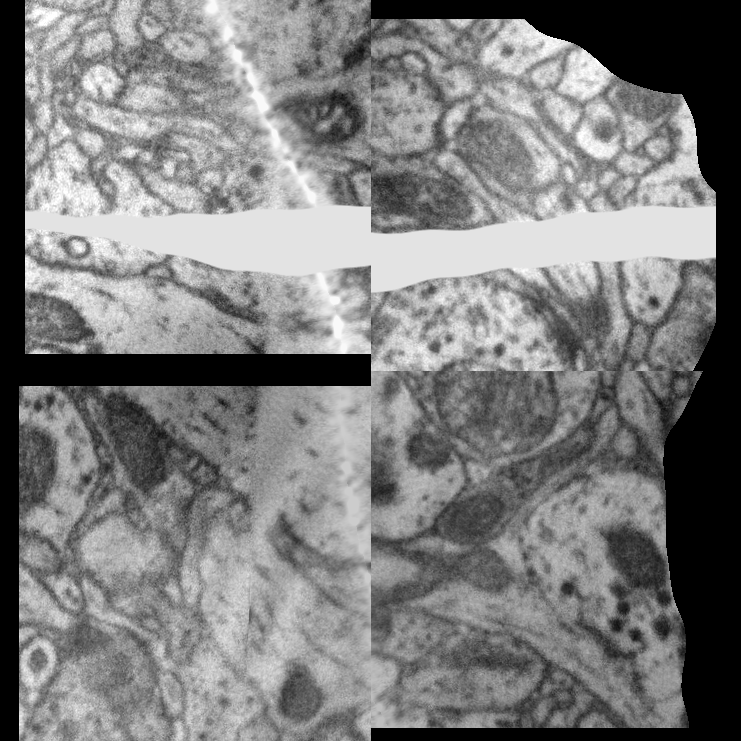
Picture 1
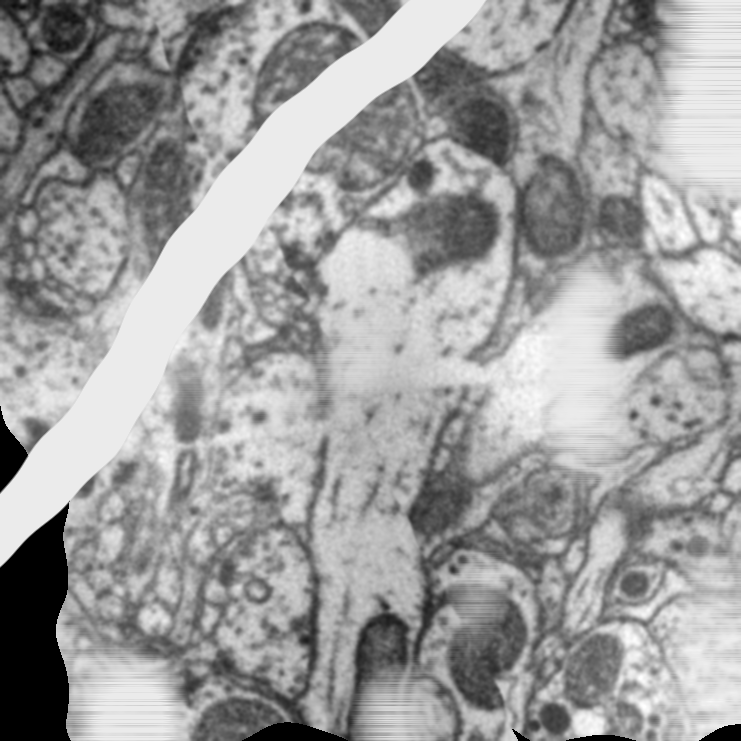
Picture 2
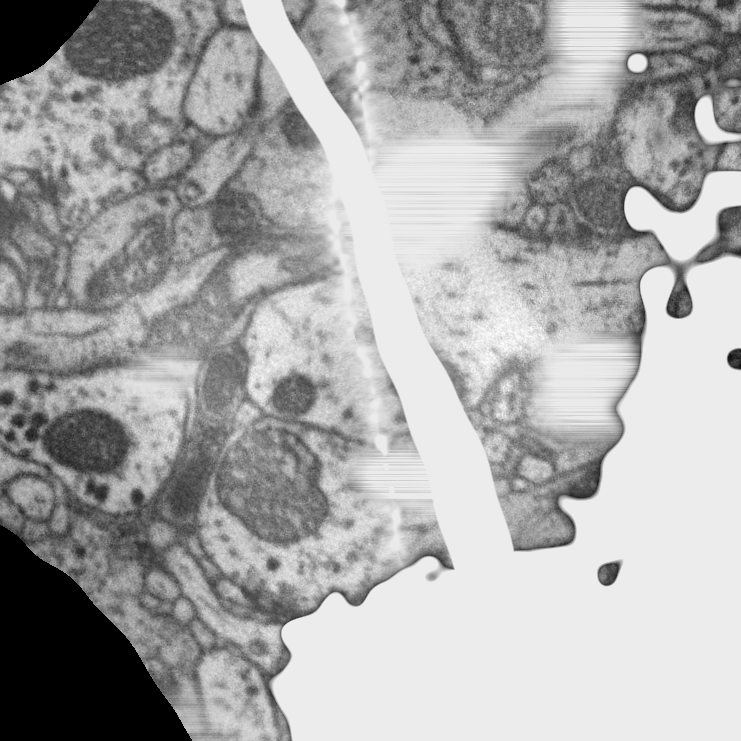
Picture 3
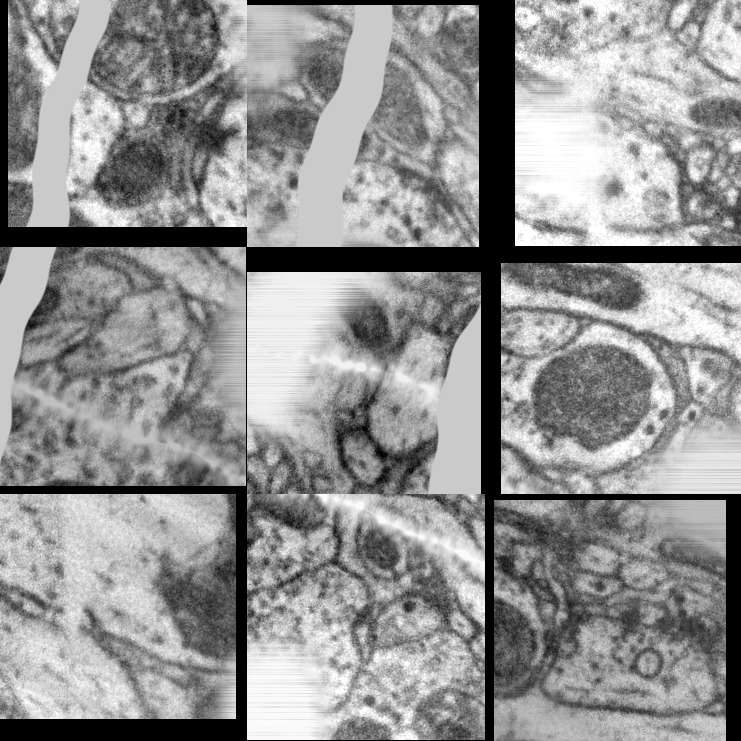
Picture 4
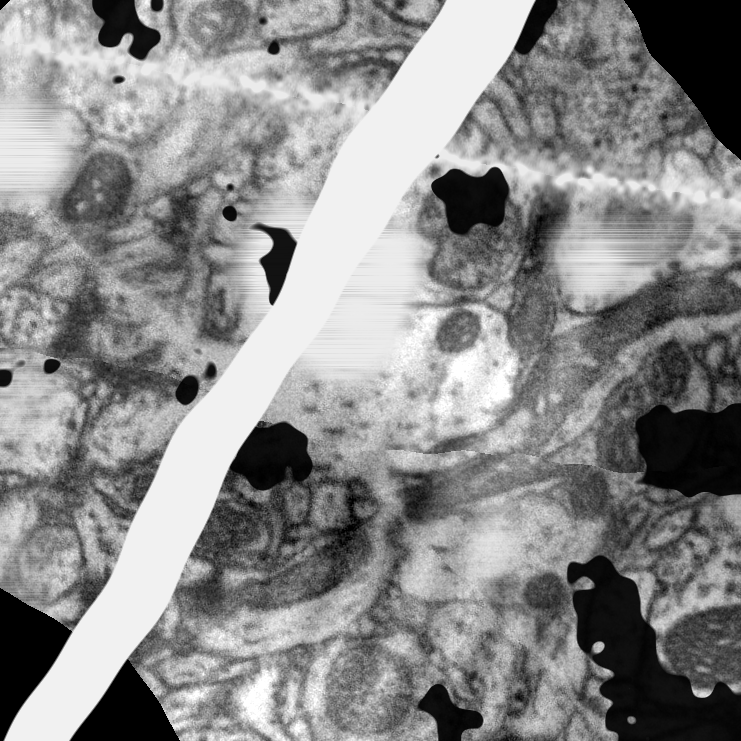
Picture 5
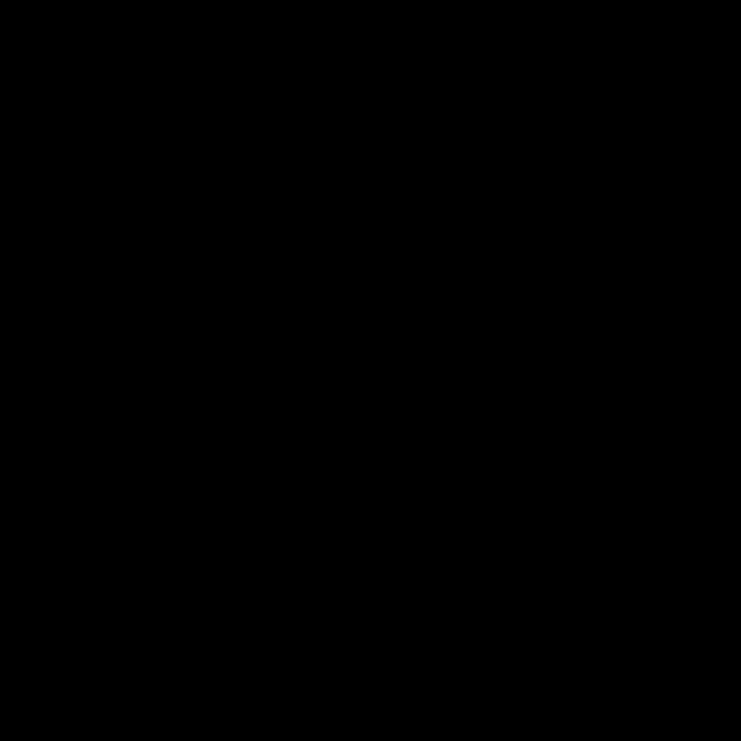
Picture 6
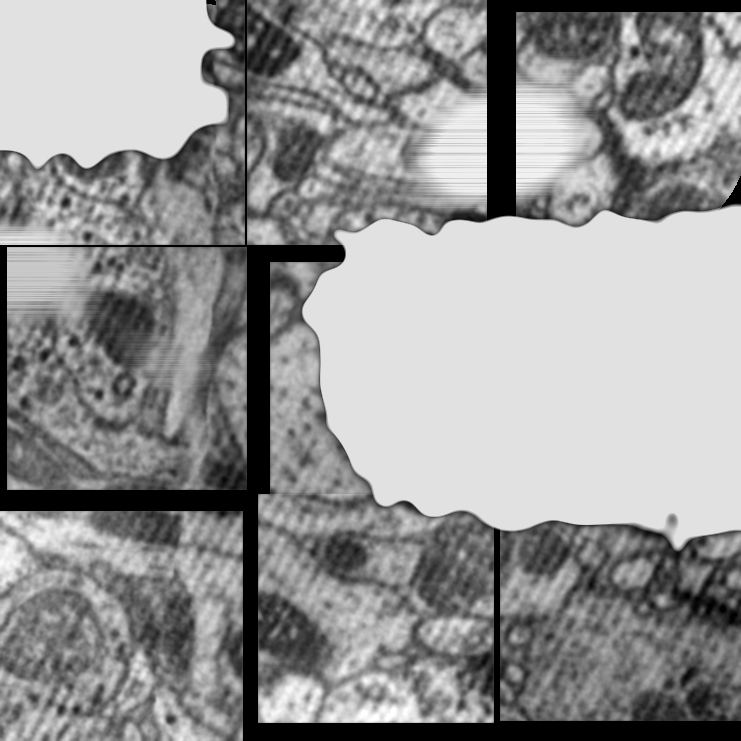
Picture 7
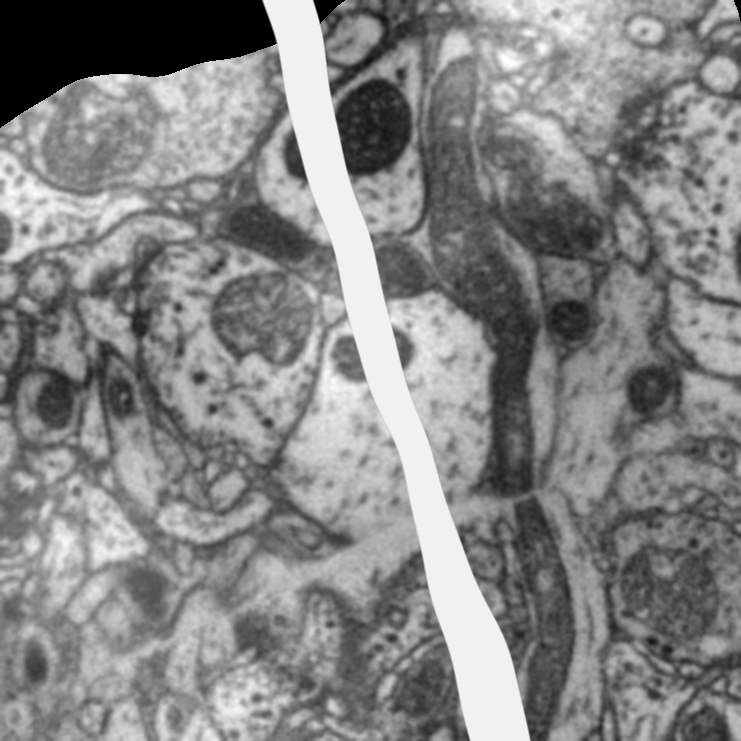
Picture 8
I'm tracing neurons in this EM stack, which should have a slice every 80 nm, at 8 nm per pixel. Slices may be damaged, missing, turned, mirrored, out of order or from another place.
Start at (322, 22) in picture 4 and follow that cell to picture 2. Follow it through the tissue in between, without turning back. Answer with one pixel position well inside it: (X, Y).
(65, 161)

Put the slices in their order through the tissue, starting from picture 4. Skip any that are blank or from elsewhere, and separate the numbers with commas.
4, 2, 1, 3, 5, 8, 7

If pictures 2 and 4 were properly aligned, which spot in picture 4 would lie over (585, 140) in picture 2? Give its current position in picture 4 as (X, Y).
(107, 276)

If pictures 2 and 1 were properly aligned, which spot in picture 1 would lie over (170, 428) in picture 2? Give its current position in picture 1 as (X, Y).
(284, 100)

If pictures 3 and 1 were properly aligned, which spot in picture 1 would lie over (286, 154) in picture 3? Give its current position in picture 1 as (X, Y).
(322, 698)

